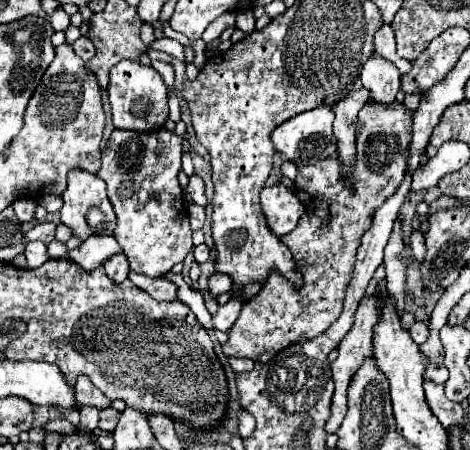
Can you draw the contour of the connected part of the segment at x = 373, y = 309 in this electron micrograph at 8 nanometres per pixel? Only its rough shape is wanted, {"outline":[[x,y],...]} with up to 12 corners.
{"outline":[[378,295],[360,301],[330,365],[334,389],[326,431],[346,415],[346,389],[370,353]]}

